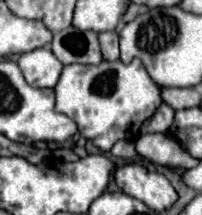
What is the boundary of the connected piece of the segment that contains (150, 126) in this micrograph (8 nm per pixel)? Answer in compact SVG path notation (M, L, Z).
M162 103L156 109L156 113L148 121L144 121L140 133L142 135L146 135L146 133L166 133L168 127L172 125L172 119L174 119L174 109L168 107L166 103Z

